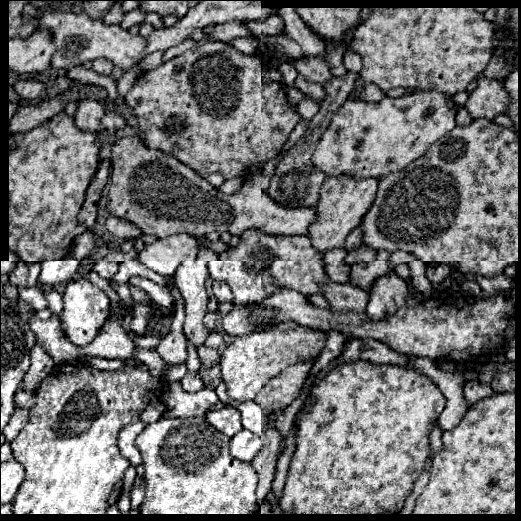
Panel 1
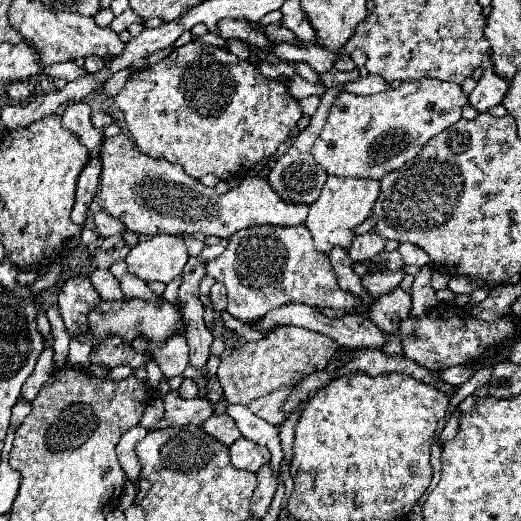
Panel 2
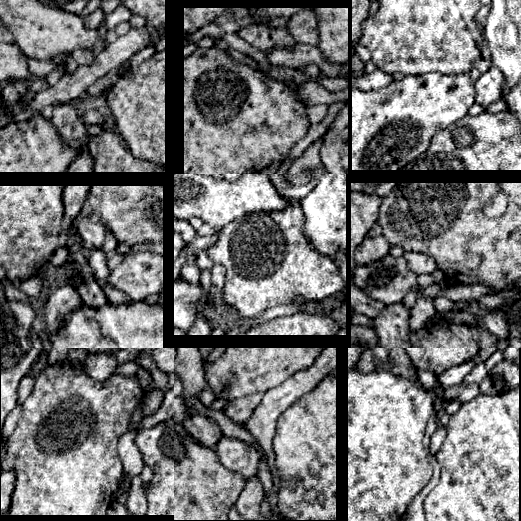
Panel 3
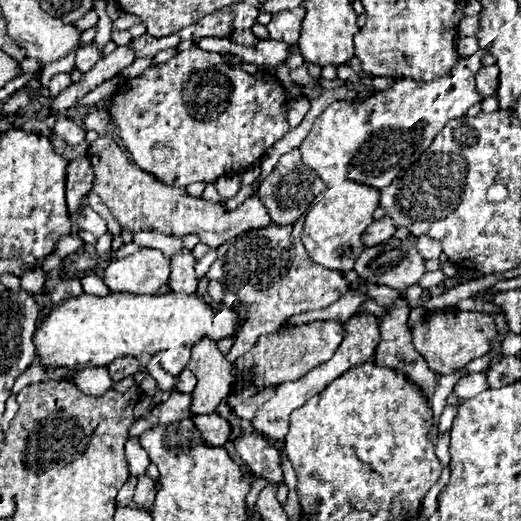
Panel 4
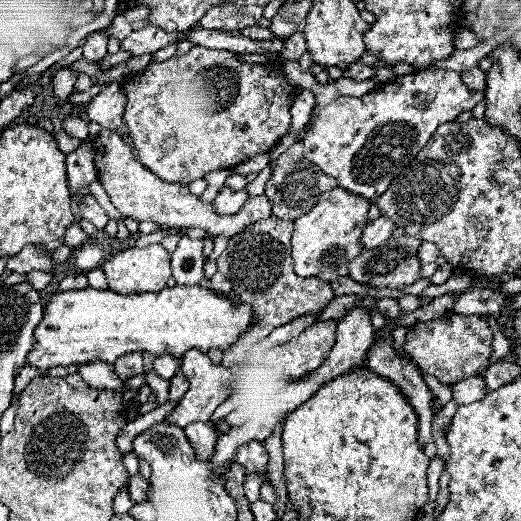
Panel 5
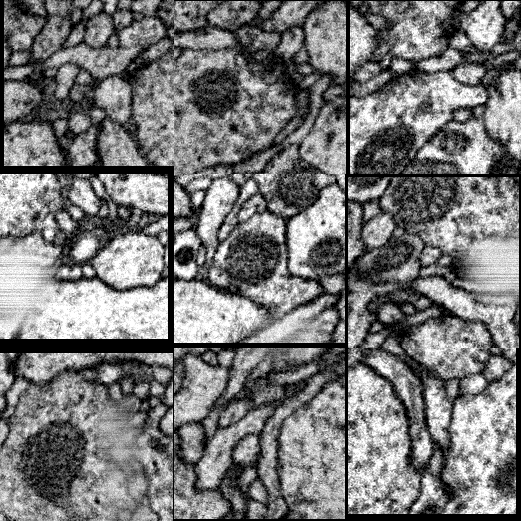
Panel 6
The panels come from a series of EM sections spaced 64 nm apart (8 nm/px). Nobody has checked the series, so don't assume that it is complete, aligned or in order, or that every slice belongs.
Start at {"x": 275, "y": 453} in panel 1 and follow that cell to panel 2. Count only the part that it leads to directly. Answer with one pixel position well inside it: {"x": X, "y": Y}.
{"x": 261, "y": 500}

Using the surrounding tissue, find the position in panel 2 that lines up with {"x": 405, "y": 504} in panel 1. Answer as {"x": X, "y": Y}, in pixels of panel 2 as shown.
{"x": 411, "y": 512}

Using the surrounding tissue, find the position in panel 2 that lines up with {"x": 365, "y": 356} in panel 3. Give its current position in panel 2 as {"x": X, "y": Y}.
{"x": 368, "y": 356}

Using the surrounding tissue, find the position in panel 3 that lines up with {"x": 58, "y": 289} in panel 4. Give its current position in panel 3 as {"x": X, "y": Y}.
{"x": 53, "y": 296}

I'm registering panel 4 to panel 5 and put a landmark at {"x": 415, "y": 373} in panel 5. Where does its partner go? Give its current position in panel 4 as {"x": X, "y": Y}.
{"x": 421, "y": 368}

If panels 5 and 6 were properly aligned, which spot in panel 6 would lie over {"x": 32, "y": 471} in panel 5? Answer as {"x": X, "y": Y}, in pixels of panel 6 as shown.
{"x": 31, "y": 477}

